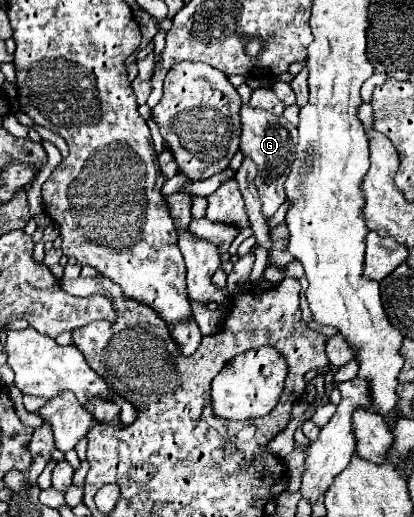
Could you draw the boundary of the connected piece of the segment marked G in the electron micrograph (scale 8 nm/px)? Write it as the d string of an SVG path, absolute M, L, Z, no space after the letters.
M241 106L239 118L241 118L241 154L257 164L255 186L263 204L263 212L267 218L271 218L277 212L277 208L285 202L283 182L287 180L291 164L295 160L297 128L289 124L283 116L275 116L269 110L261 110L261 108Z

